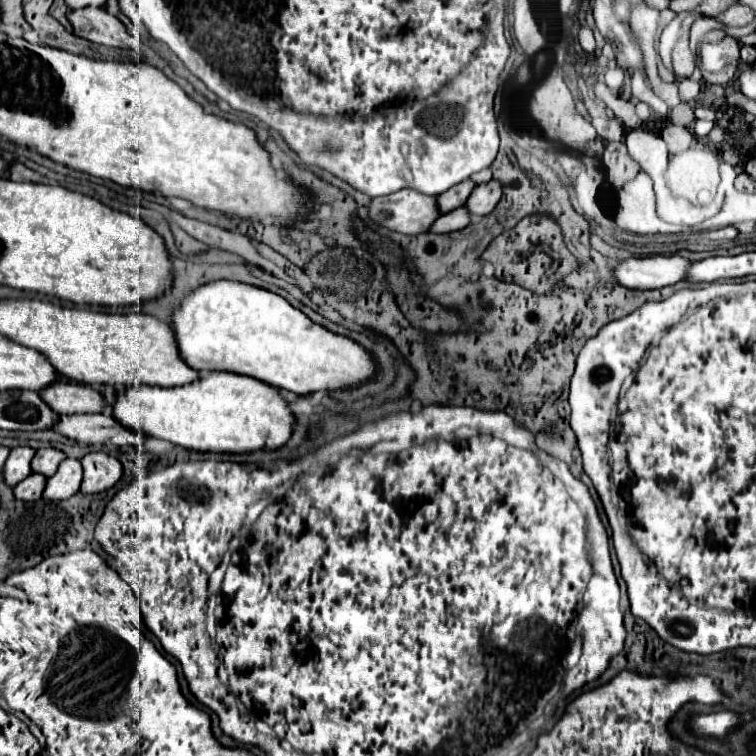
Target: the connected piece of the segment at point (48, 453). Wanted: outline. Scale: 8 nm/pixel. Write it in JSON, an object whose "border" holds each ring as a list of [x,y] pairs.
{"border":[[[52,447],[50,449],[38,449],[34,459],[32,459],[32,471],[40,473],[44,477],[52,477],[64,457],[66,455],[62,451],[52,449]]]}

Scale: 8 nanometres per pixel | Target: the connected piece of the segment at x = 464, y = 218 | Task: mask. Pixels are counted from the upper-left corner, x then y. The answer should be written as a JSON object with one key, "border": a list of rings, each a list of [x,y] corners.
{"border":[[[458,207],[450,213],[444,213],[436,219],[434,227],[430,227],[432,233],[450,233],[450,231],[460,231],[470,223],[470,213],[466,207]]]}

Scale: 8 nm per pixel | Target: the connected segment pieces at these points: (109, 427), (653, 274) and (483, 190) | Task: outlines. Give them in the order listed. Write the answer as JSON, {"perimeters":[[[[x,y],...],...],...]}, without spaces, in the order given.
{"perimeters":[[[[62,415],[62,423],[58,423],[54,429],[86,445],[142,447],[148,439],[148,435],[128,429],[108,415]]],[[[652,255],[652,257],[630,257],[618,261],[614,273],[618,283],[628,289],[662,289],[684,281],[692,261],[680,255]]],[[[492,179],[488,183],[482,183],[478,185],[470,199],[466,201],[466,207],[470,207],[470,213],[476,215],[476,217],[482,217],[482,215],[488,215],[500,201],[502,197],[502,183],[498,179]]]]}

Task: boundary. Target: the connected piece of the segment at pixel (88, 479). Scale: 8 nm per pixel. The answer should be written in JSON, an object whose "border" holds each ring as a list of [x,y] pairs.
{"border":[[[98,451],[98,453],[88,453],[82,459],[84,467],[84,479],[80,485],[80,493],[92,495],[92,493],[102,493],[118,483],[122,477],[122,465],[118,459]]]}

